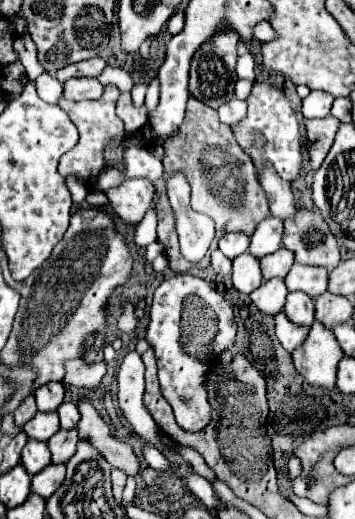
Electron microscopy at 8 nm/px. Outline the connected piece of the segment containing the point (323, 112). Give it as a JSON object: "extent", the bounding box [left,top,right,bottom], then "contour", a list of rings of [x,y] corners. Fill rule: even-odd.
{"extent":[302,90,334,118],"contour":[[[314,90],[302,100],[302,114],[304,118],[326,118],[330,114],[334,96]]]}

